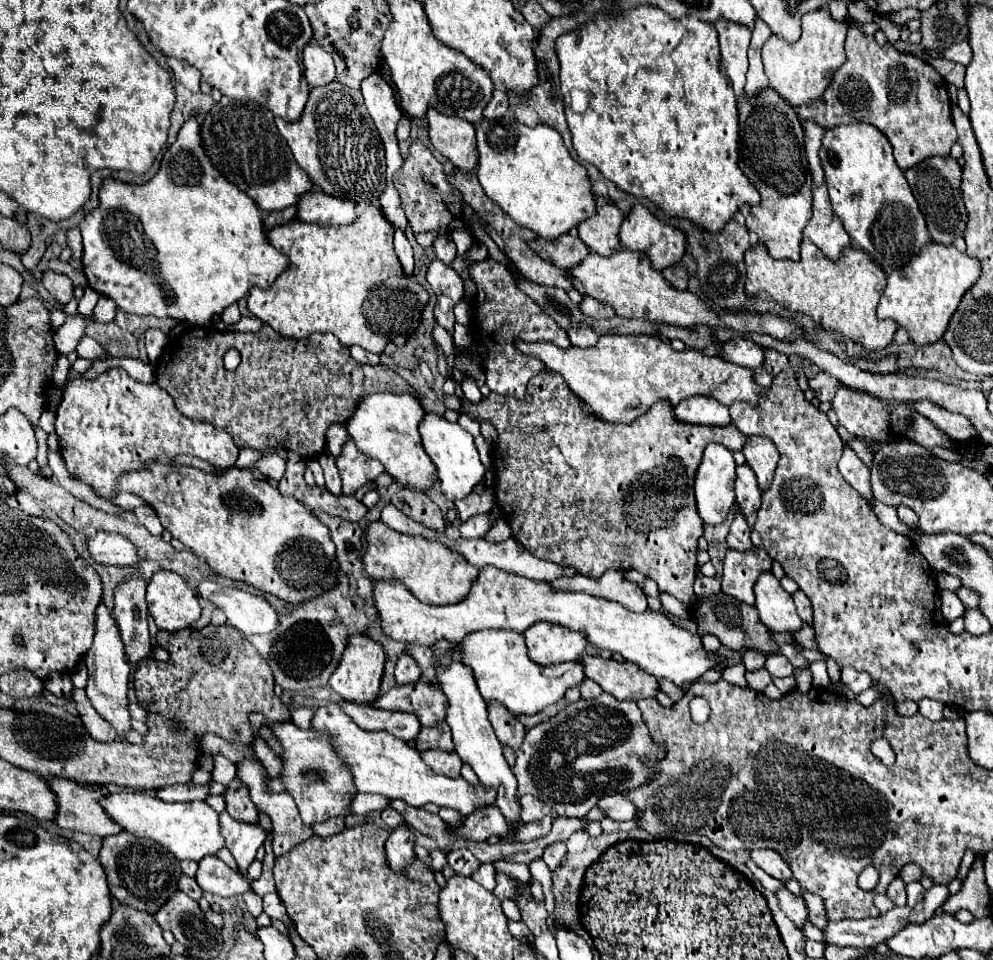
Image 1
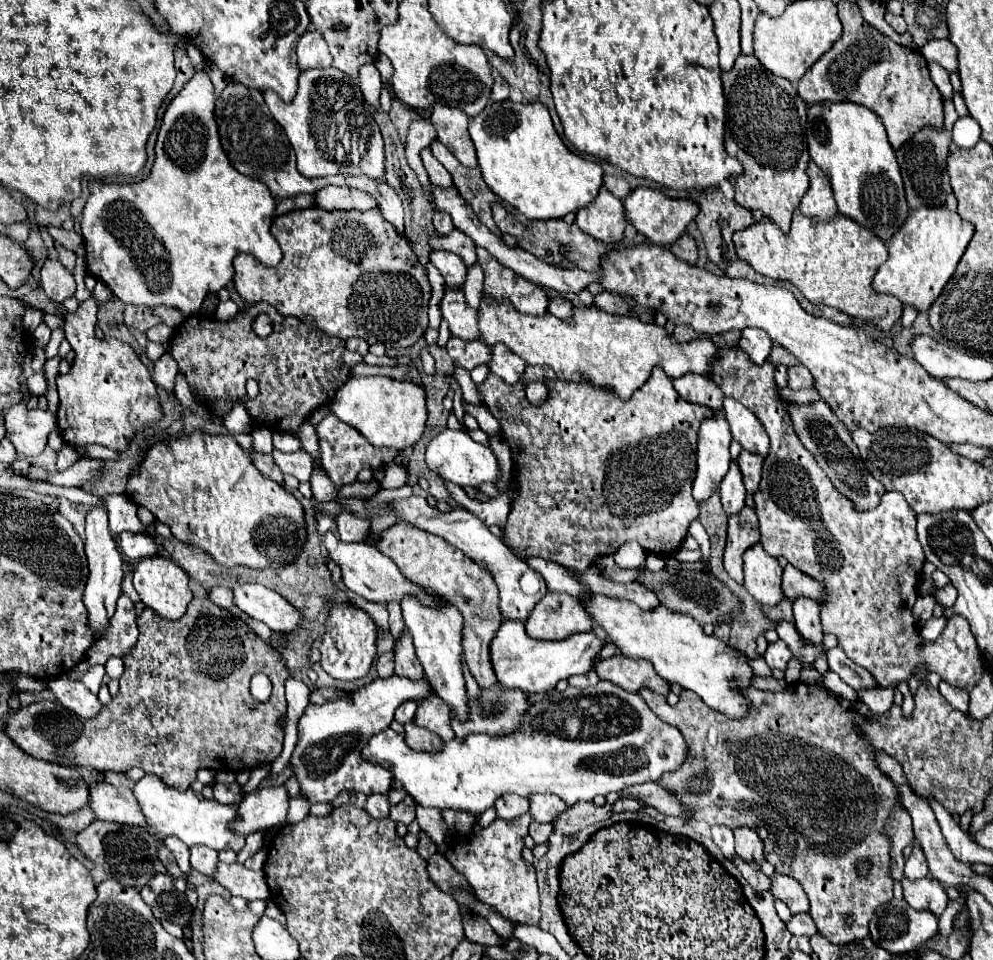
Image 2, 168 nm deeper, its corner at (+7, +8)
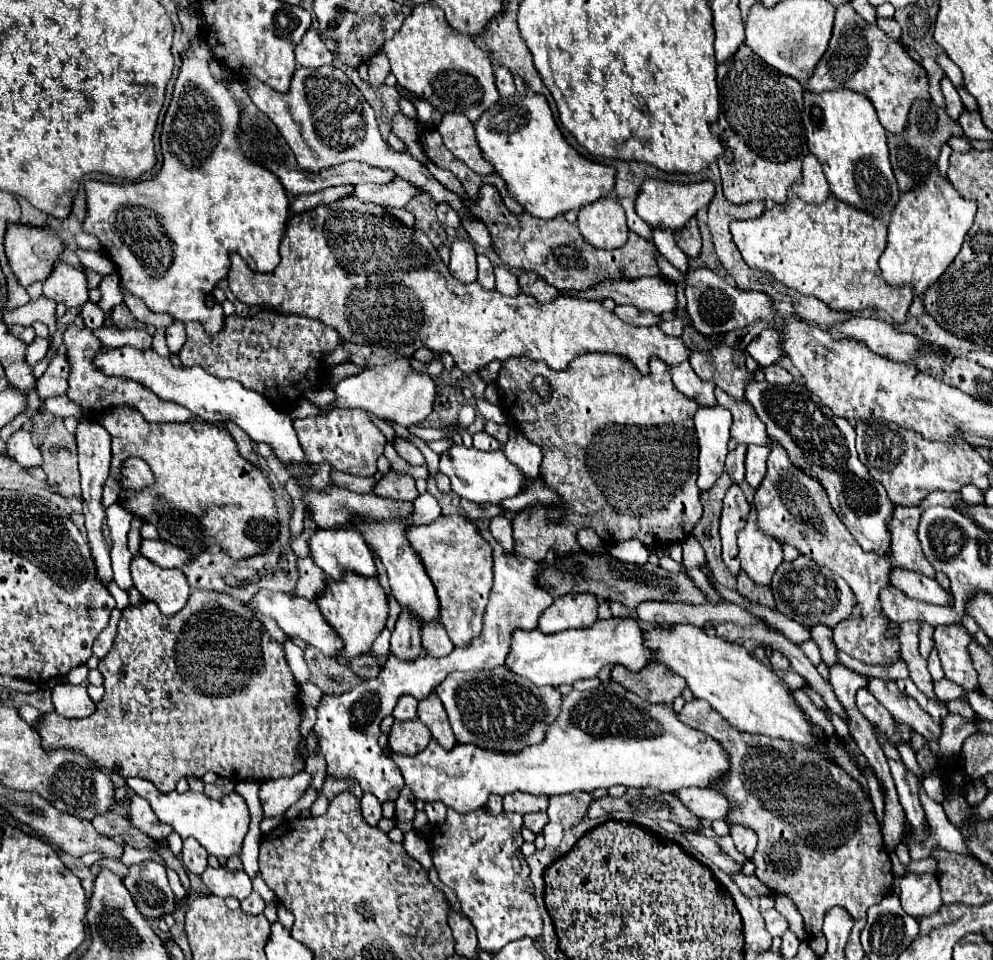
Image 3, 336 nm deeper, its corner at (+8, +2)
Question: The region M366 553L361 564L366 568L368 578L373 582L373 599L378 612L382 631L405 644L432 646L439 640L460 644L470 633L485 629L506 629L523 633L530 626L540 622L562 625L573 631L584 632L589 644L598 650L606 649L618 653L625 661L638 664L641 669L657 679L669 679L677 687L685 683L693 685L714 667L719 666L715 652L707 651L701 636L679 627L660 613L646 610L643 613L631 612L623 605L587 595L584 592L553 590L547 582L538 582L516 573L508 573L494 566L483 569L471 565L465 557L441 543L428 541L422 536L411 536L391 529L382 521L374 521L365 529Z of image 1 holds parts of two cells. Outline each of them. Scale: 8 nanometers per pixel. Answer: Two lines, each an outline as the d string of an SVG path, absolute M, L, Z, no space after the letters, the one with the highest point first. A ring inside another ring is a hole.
M374 521L365 529L366 553L361 564L371 580L398 580L422 603L456 604L470 594L479 577L480 568L441 543L422 536L411 536L391 529L382 521Z
M487 566L480 569L479 577L472 586L470 594L456 604L430 605L422 603L415 597L401 581L398 580L373 580L373 599L378 612L378 620L382 631L395 639L403 641L405 644L432 646L439 640L452 641L460 644L470 633L475 633L485 629L506 629L511 632L523 633L530 626L540 622L547 624L562 625L573 631L584 632L587 635L589 644L598 650L606 649L612 654L618 653L625 661L638 664L641 669L654 675L657 679L669 679L677 687L685 683L693 685L714 667L719 666L715 652L707 651L701 641L701 636L694 635L690 631L679 627L660 613L646 610L643 613L631 612L623 605L587 595L584 592L567 592L566 590L553 590L547 582L538 582L527 577L521 577L516 573L508 573L494 566Z

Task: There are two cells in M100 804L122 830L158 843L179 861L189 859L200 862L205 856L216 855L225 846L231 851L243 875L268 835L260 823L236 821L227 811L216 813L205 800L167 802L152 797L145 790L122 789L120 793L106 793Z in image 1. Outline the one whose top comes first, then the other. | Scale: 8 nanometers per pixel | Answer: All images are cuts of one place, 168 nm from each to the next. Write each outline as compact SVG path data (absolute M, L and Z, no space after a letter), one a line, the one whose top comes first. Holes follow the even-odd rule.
M122 789L120 793L106 793L100 799L100 804L102 804L107 816L110 816L111 820L115 821L115 824L118 824L122 830L132 833L135 837L143 837L158 843L163 848L171 851L179 861L189 859L200 862L205 856L216 855L225 846L219 813L216 813L205 800L167 802L158 799L158 797L152 797L145 790Z
M227 811L219 813L219 818L225 847L231 851L239 871L244 875L256 858L258 848L266 842L268 833L260 823L236 821Z

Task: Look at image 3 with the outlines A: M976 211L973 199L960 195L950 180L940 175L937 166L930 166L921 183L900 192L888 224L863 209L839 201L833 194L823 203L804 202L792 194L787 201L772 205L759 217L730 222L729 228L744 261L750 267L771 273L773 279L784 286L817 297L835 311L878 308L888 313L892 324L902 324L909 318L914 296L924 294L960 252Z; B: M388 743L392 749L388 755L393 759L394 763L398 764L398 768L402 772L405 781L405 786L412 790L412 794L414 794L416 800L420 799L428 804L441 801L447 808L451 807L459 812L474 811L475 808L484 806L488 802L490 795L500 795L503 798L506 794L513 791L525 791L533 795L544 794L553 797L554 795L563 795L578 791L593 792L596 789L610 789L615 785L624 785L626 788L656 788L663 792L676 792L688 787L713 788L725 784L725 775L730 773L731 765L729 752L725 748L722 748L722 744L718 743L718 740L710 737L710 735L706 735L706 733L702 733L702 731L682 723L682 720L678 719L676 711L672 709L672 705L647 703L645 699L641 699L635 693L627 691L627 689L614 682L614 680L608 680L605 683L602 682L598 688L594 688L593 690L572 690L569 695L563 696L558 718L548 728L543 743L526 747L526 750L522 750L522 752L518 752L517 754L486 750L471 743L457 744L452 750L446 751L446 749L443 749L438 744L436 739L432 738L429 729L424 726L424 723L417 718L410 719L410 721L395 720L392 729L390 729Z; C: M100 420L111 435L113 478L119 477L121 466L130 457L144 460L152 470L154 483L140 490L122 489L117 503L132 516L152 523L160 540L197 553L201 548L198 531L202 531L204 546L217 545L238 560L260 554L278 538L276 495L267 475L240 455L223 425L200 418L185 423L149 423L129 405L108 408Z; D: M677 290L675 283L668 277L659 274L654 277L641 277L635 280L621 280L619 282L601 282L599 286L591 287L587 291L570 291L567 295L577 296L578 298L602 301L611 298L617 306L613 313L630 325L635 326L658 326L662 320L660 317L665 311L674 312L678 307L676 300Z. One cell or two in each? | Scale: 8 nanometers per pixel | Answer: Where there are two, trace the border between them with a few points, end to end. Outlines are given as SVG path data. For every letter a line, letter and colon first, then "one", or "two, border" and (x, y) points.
A: two, border (887, 224), (885, 246), (878, 259), (880, 272), (891, 284), (909, 284), (916, 294)
B: two, border (432, 738), (422, 750), (413, 754), (391, 752)
C: one
D: two, border (617, 305), (630, 304), (639, 309), (660, 315)

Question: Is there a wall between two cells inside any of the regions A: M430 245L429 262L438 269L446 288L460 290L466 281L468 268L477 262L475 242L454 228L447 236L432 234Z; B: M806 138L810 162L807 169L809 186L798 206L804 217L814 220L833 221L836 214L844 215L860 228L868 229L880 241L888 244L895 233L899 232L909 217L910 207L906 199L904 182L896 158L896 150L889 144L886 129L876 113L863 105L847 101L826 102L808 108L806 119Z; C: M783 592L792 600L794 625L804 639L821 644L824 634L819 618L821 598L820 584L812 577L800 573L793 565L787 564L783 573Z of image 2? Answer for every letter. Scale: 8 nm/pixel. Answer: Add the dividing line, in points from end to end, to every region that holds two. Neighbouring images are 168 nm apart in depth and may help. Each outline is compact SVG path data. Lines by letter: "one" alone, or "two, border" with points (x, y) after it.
A: two, border (432, 250), (439, 249), (454, 252), (467, 268)
B: two, border (810, 160), (819, 167), (828, 179), (838, 213)
C: two, border (791, 599), (795, 596), (804, 595), (814, 598), (818, 602)

